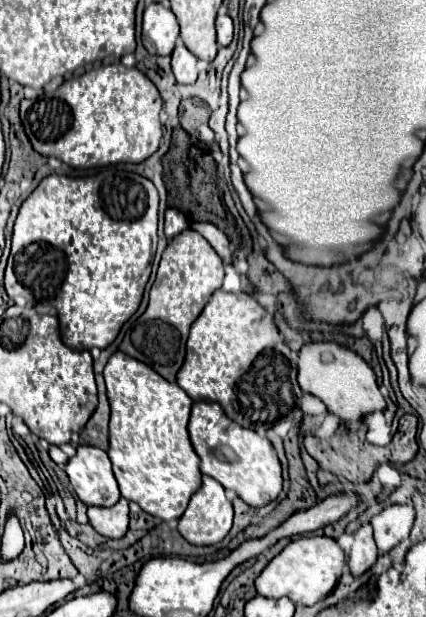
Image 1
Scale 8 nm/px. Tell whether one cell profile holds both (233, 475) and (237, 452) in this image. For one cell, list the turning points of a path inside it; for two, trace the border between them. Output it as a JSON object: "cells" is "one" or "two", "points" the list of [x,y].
{"cells":"one","points":[[244,463]]}

